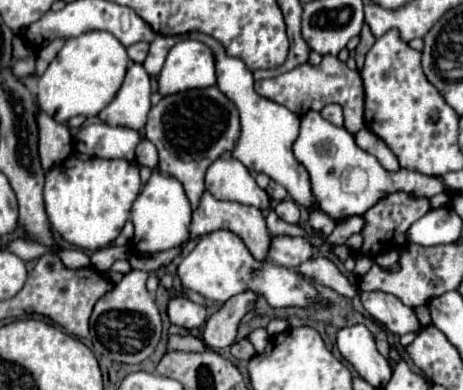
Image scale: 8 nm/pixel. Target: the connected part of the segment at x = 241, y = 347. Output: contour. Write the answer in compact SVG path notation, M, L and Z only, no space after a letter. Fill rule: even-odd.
M241 338L237 340L233 346L231 346L231 356L237 358L237 360L251 360L251 344L249 344L249 338Z

